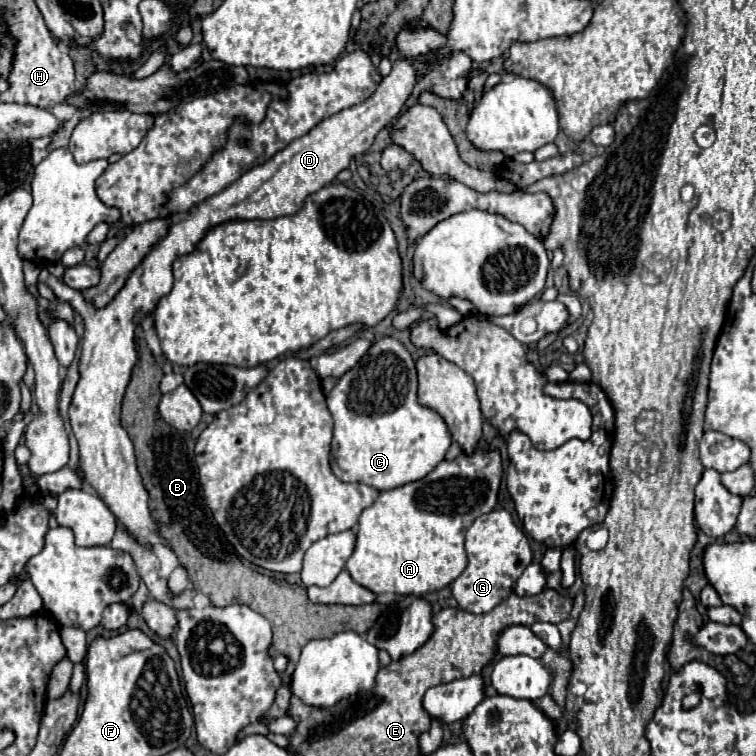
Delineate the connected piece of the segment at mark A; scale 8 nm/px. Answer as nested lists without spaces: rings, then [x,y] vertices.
[[[485,442],[479,444],[479,450],[473,456],[459,454],[453,462],[443,460],[425,478],[381,492],[375,504],[363,510],[357,522],[355,550],[347,560],[347,572],[357,584],[369,588],[375,594],[395,592],[425,596],[449,586],[465,570],[465,532],[479,516],[495,508],[501,482],[501,456],[499,452],[485,452],[483,444]]]

